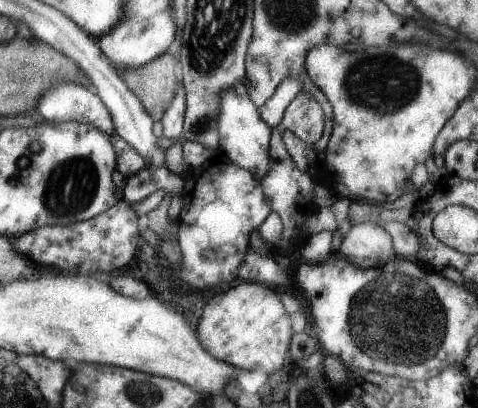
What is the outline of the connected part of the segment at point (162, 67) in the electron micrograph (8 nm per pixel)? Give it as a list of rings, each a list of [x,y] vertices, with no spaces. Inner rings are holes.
[[[171,50],[142,67],[120,70],[122,82],[126,83],[126,87],[136,95],[153,122],[159,122],[164,118],[172,106],[174,95],[181,89],[179,68],[178,55],[174,55]]]

